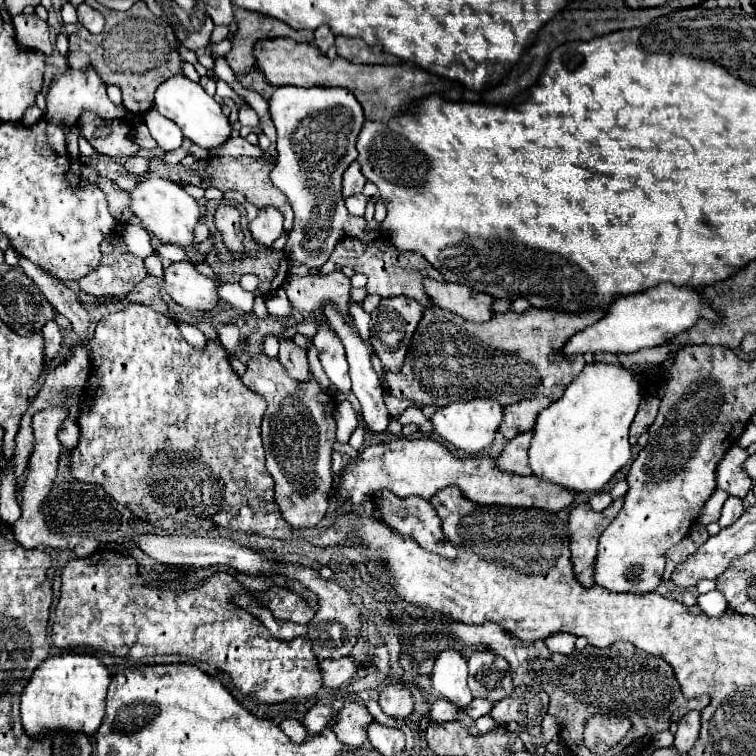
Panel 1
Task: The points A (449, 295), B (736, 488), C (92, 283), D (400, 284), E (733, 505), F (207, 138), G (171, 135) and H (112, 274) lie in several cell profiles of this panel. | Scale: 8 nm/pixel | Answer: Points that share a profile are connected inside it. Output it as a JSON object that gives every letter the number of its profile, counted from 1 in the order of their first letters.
{"A":1,"B":2,"C":3,"D":4,"E":5,"F":6,"G":7,"H":3}

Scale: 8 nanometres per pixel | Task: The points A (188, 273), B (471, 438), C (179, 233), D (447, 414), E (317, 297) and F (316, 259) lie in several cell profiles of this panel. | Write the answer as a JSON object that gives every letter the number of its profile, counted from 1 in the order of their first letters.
{"A":1,"B":2,"C":3,"D":2,"E":4,"F":5}

